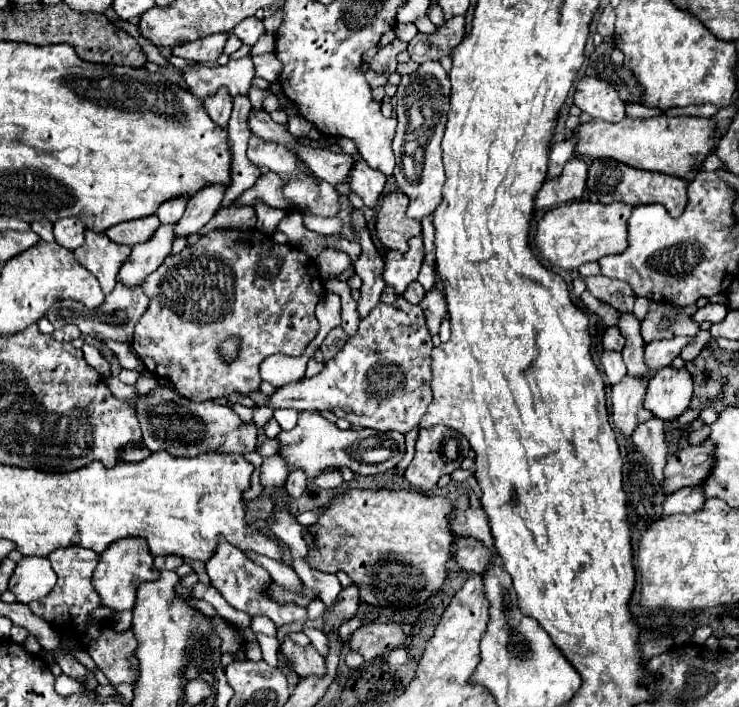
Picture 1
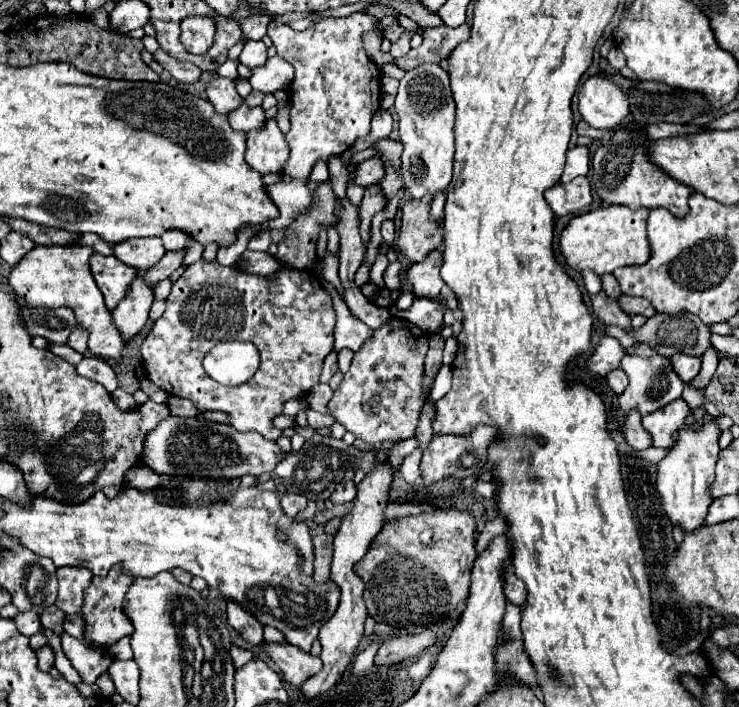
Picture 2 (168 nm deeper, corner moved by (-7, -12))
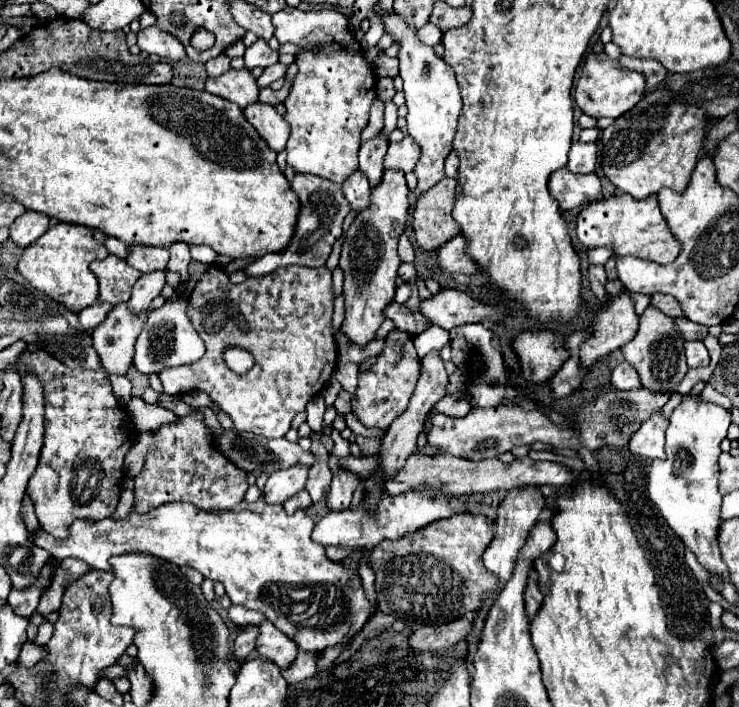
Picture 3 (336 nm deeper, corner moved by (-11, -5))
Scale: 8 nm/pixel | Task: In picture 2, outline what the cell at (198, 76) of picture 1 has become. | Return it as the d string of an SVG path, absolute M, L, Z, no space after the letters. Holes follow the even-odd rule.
M163 48L155 50L155 52L153 52L153 58L155 58L155 62L159 62L159 64L163 66L163 70L167 70L167 72L169 72L175 80L179 80L179 82L185 82L185 84L197 82L199 76L201 76L201 70L195 68L195 64L175 60L175 58L169 56Z

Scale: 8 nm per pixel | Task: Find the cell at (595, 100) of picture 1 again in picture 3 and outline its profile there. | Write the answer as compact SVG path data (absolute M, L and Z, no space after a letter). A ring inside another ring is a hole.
M591 53L583 65L583 73L575 87L575 101L583 113L601 119L601 117L621 117L643 97L645 79L637 71L629 71L619 65L619 61L609 59L605 53Z

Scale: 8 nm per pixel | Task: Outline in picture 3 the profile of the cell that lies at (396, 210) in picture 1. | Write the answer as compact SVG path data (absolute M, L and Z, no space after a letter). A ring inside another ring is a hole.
M443 177L417 199L413 209L413 231L421 249L435 251L459 233L459 225L451 217L455 189L457 179Z

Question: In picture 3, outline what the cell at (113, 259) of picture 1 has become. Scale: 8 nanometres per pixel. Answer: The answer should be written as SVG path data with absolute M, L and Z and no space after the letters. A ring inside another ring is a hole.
M107 255L105 259L95 259L91 263L91 271L99 281L99 301L117 305L121 301L129 301L131 289L139 279L139 271L127 265L125 259Z

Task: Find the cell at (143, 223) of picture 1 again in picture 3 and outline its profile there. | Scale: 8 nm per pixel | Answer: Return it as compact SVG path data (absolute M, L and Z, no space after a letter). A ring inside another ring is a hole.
M149 245L129 247L127 263L141 273L149 273L149 271L155 271L155 269L165 269L167 261L169 261L169 251L163 249L163 247L155 247L155 249L151 249Z

